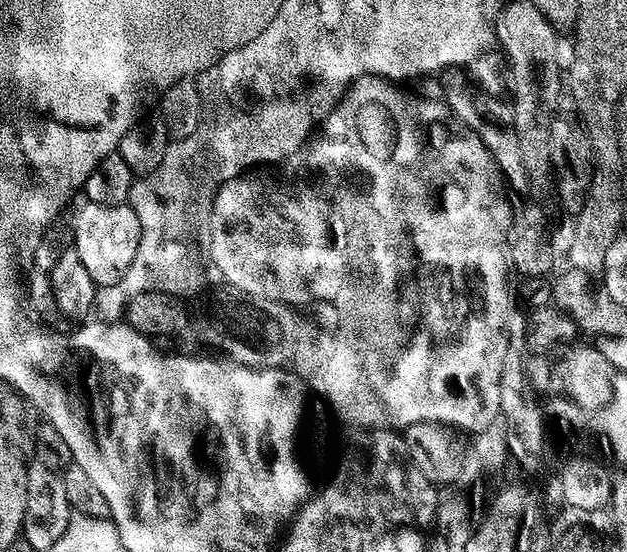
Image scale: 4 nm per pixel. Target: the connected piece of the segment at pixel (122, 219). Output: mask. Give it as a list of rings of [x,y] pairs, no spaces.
[[[84,201],[82,205],[73,217],[73,248],[77,256],[81,256],[81,264],[85,264],[96,287],[117,284],[125,272],[129,272],[133,256],[137,256],[137,244],[141,244],[141,220],[137,220],[137,212],[133,212],[130,204],[106,206]]]

